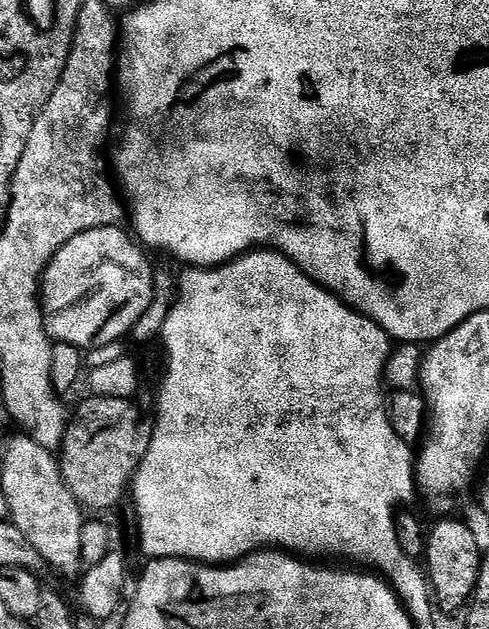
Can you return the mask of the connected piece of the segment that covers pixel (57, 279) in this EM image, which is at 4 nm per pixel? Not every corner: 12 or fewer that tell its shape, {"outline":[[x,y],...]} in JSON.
{"outline":[[122,230],[82,231],[42,278],[53,342],[124,341],[154,265]]}

